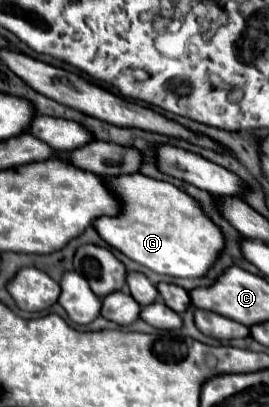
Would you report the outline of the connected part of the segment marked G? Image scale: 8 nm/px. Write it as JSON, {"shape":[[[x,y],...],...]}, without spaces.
{"shape":[[[141,173],[107,177],[107,189],[121,203],[117,217],[99,217],[93,223],[93,229],[107,245],[159,275],[203,277],[215,263],[217,253],[223,249],[223,235],[187,193]]]}

